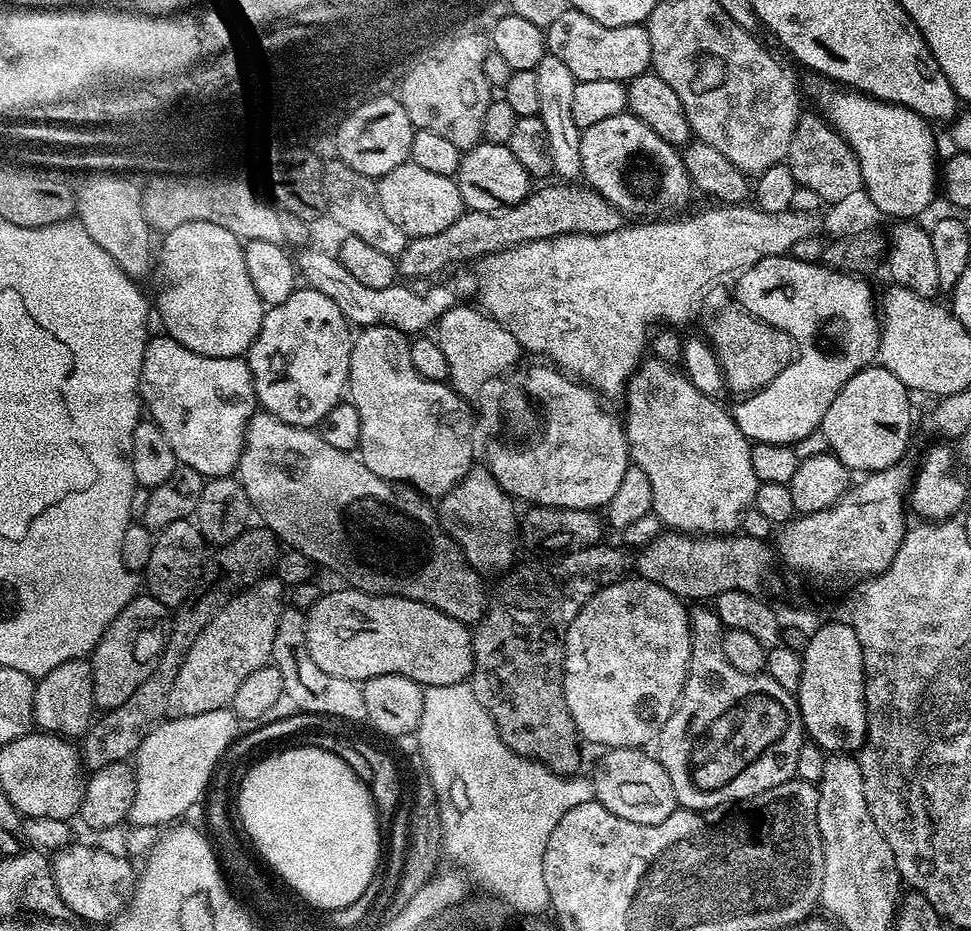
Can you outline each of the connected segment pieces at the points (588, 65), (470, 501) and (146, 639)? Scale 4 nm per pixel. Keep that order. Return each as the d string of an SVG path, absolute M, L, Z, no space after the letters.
M569 6L546 28L546 48L570 70L575 81L595 82L610 78L627 82L652 66L650 34L644 24L602 26L586 14Z
M473 466L460 477L460 480L446 495L439 497L438 515L444 531L451 536L457 548L464 553L464 559L476 569L477 573L500 572L504 574L513 567L512 559L516 556L516 540L518 544L518 512L513 497L505 492L499 481L484 466Z
M140 594L116 615L114 622L110 622L90 653L92 698L97 709L111 710L122 706L122 702L146 682L148 675L158 666L172 619L169 605L158 602L150 594Z

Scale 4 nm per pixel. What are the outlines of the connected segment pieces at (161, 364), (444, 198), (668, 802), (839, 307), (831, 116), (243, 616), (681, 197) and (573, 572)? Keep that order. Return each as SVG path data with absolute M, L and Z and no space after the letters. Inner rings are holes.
M167 334L159 335L160 336L153 335L151 339L149 339L146 350L144 351L144 357L142 358L142 370L140 371L140 398L147 415L162 430L166 442L170 442L170 450L174 450L177 461L179 461L183 467L198 470L206 478L227 477L229 474L235 473L240 463L240 455L244 452L244 435L248 429L248 422L252 419L254 411L258 406L256 388L252 384L252 371L250 370L247 359L239 356L210 358L202 354L194 354L194 350L182 346L176 340L173 340L171 336Z
M411 162L398 165L396 169L379 177L376 193L390 222L394 222L394 226L402 226L402 230L410 238L438 234L465 211L464 199L460 196L453 177L430 174L430 170L422 170L422 166Z
M643 747L609 748L604 757L592 768L592 794L610 814L622 818L626 822L639 824L657 824L677 811L678 805L670 778L655 755L647 756Z
M791 254L767 256L753 268L746 268L735 281L734 296L740 307L748 314L768 324L779 325L792 336L798 351L790 364L773 381L762 388L745 395L744 400L734 408L736 425L749 441L758 444L791 444L804 440L819 429L830 402L864 368L877 359L880 351L880 322L878 304L872 301L872 288L859 274L825 267L823 263L811 264L794 258Z
M812 74L802 84L803 91L817 104L819 115L839 132L858 158L864 179L862 188L873 199L880 214L892 218L916 218L938 196L938 164L936 168L936 140L929 121L914 110L900 104L887 104L866 96L855 88L846 88L835 80Z
M261 578L243 591L239 591L205 627L204 632L198 634L198 640L194 642L194 646L190 646L186 654L186 662L182 662L182 670L178 670L178 682L174 682L170 690L168 711L173 717L197 716L229 707L242 682L246 682L250 674L254 674L271 661L278 618L286 604L286 588L279 579L268 579Z
M621 114L605 118L603 122L583 129L580 140L581 173L587 187L605 196L620 212L632 218L668 218L687 204L690 181L683 155L638 117ZM643 172L652 184L658 183L659 172L664 172L664 188L657 192L652 188L631 188L628 183L638 183Z
M601 542L599 544L591 544L588 548L579 548L577 552L566 552L563 554L553 555L551 558L536 558L533 564L524 564L513 567L511 571L503 577L504 580L496 588L496 593L491 593L490 599L486 604L486 611L482 619L475 625L472 634L472 674L470 683L472 692L478 698L478 702L488 711L488 717L494 722L494 726L504 745L516 752L519 756L524 756L527 760L536 760L540 764L544 764L556 776L575 776L581 771L580 769L580 748L576 745L578 741L578 733L574 722L570 718L570 710L566 706L566 698L564 697L564 639L568 633L570 622L574 622L574 618L578 614L578 610L582 610L582 606L588 599L604 587L605 584L613 584L616 580L621 579L625 575L624 567L629 567L630 556L623 552L620 548L615 548L612 544Z

